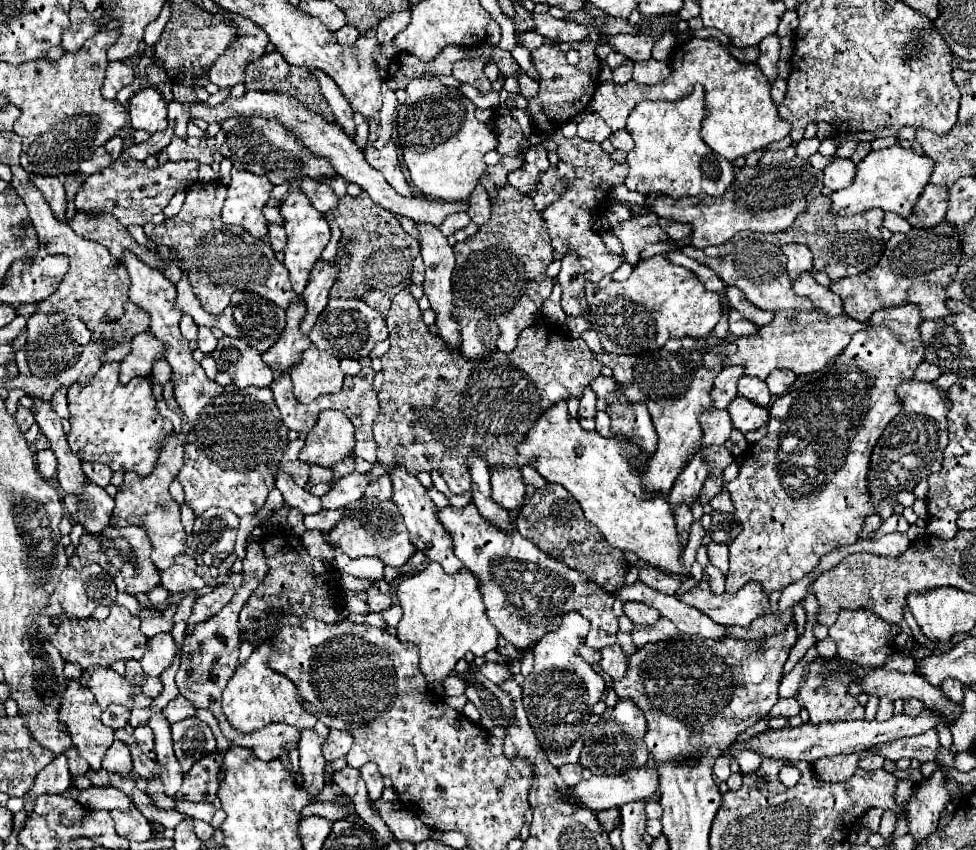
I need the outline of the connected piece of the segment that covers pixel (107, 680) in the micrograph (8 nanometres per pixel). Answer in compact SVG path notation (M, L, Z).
M110 667L84 669L80 683L94 693L100 709L106 709L110 703L124 705L128 709L148 707L152 703L152 699L146 697L140 687L136 687L132 681L128 681L128 677L118 675Z

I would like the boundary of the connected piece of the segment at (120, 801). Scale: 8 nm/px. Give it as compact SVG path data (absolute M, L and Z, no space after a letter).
M90 787L90 789L80 789L76 791L76 801L88 809L120 809L120 811L130 811L134 801L120 789L112 787Z

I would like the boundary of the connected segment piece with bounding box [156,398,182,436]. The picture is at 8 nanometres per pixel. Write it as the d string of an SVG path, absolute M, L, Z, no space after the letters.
M163 398L157 401L156 408L163 417L171 420L175 435L179 435L182 432L180 417L174 411L168 408Z

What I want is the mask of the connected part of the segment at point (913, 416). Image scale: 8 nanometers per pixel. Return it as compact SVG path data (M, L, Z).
M908 379L898 385L896 393L902 401L902 411L888 423L872 453L870 491L874 493L874 505L894 493L912 491L922 479L938 473L942 465L942 451L948 445L946 413L950 409L950 401L946 391L942 391L934 381Z

